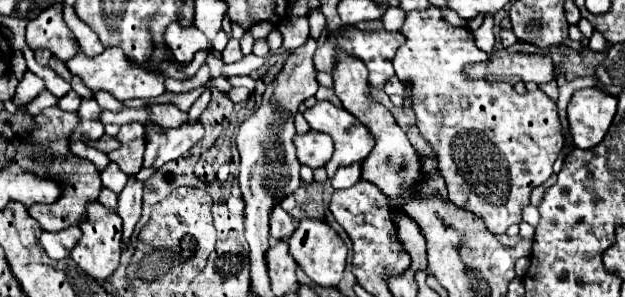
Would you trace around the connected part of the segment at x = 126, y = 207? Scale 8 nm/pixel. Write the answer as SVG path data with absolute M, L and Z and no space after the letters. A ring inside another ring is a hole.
M129 178L127 186L119 194L119 208L117 214L123 220L123 244L129 246L131 234L135 224L141 218L141 198L143 198L143 184L135 178Z

